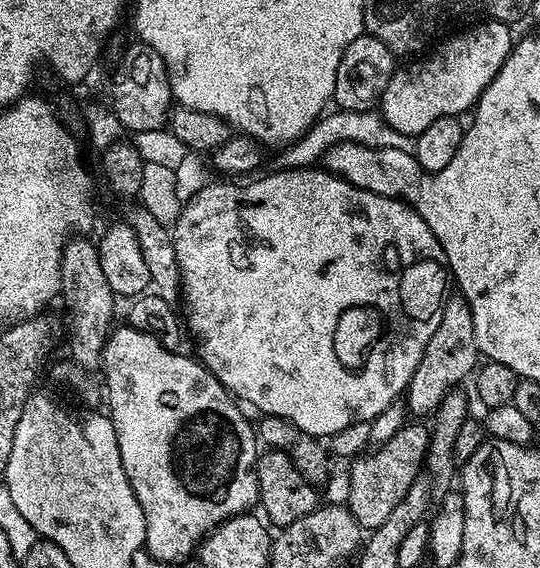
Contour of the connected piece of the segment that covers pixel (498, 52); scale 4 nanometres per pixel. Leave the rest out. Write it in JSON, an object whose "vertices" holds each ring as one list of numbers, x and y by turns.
{"vertices":[[488,18,477,23,481,24,443,41,437,52,410,59,394,71,391,82,387,82,387,90,381,95,379,111,399,134,415,138,427,130,431,122,472,109,495,74,499,74,515,43,515,35,509,29,512,27,504,20]]}

